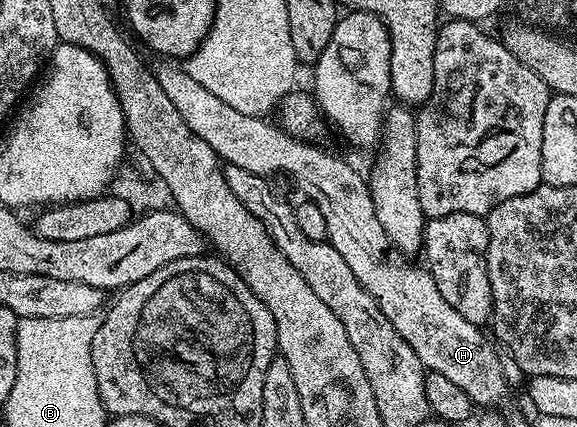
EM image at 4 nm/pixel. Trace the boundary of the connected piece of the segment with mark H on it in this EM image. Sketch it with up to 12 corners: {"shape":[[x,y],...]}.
{"shape":[[156,67],[222,163],[294,174],[383,316],[474,407],[511,393],[498,347],[379,224],[366,175]]}

